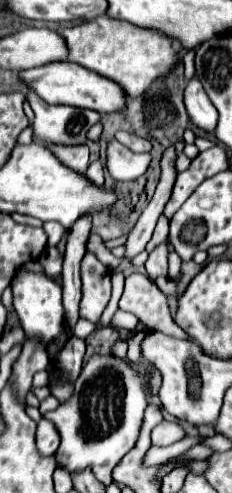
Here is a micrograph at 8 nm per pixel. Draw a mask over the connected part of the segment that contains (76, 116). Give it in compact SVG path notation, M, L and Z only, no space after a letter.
M28 89L26 95L36 119L34 119L34 135L42 139L42 143L64 143L78 145L86 143L86 133L92 125L100 121L100 113L90 109L76 109L66 105L48 105L36 93Z

